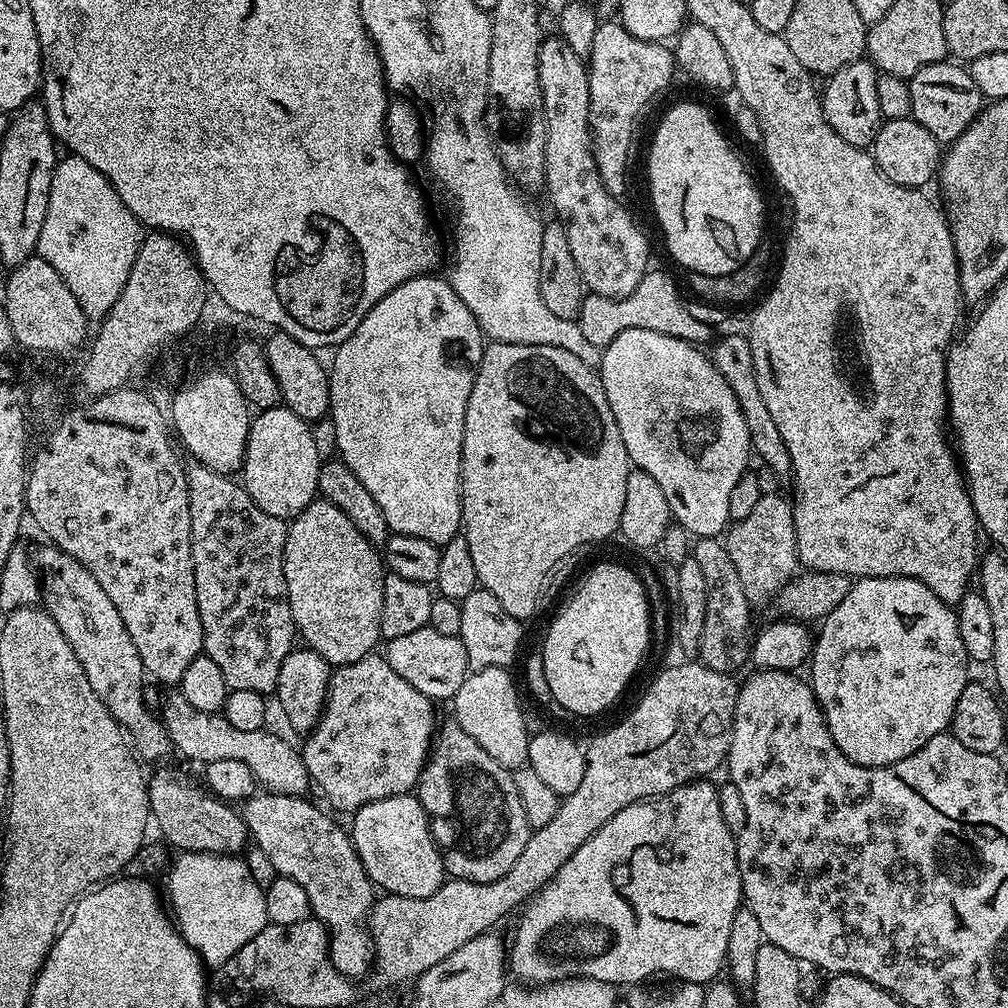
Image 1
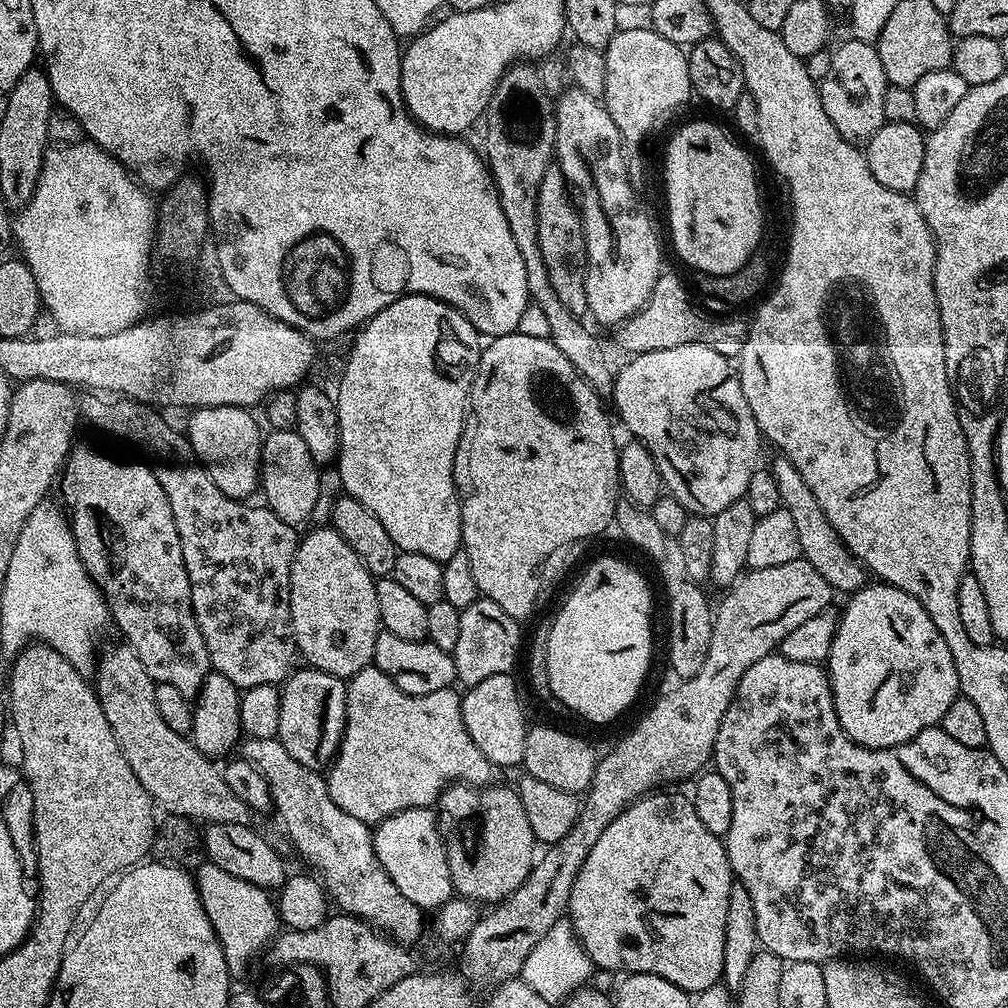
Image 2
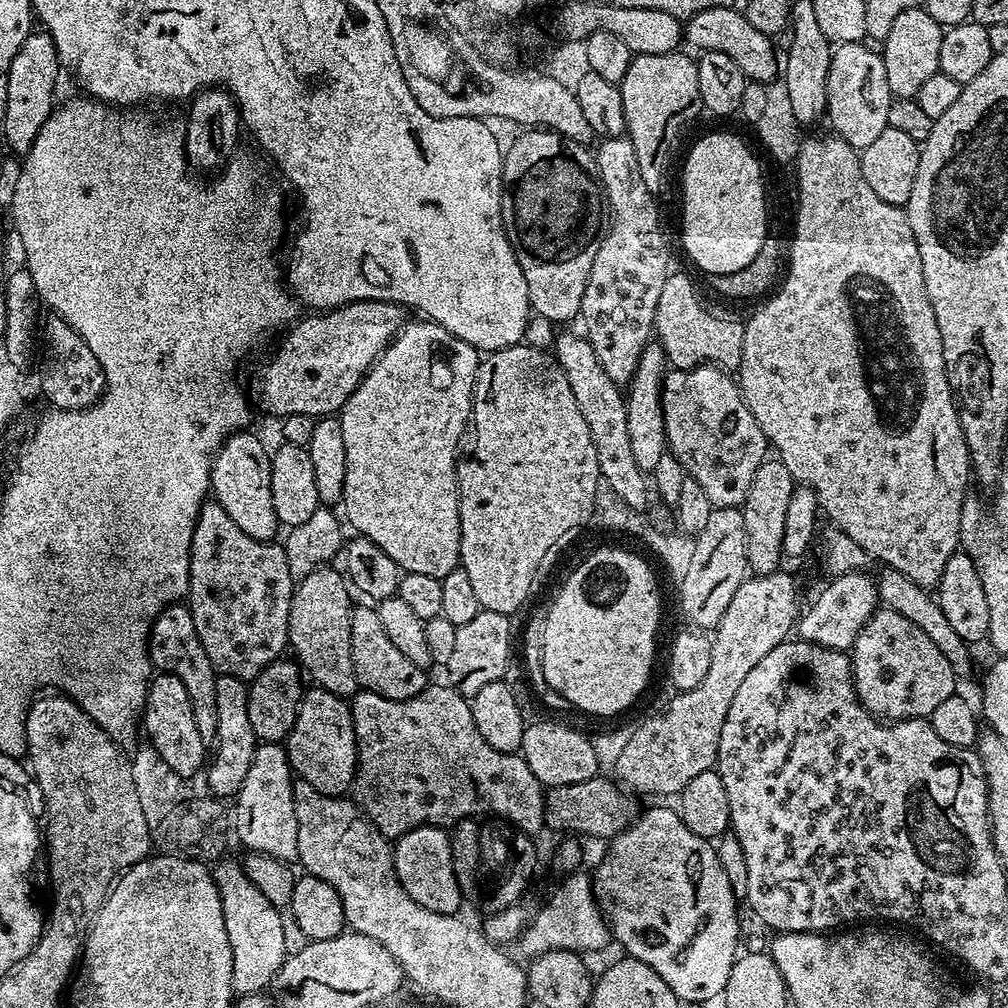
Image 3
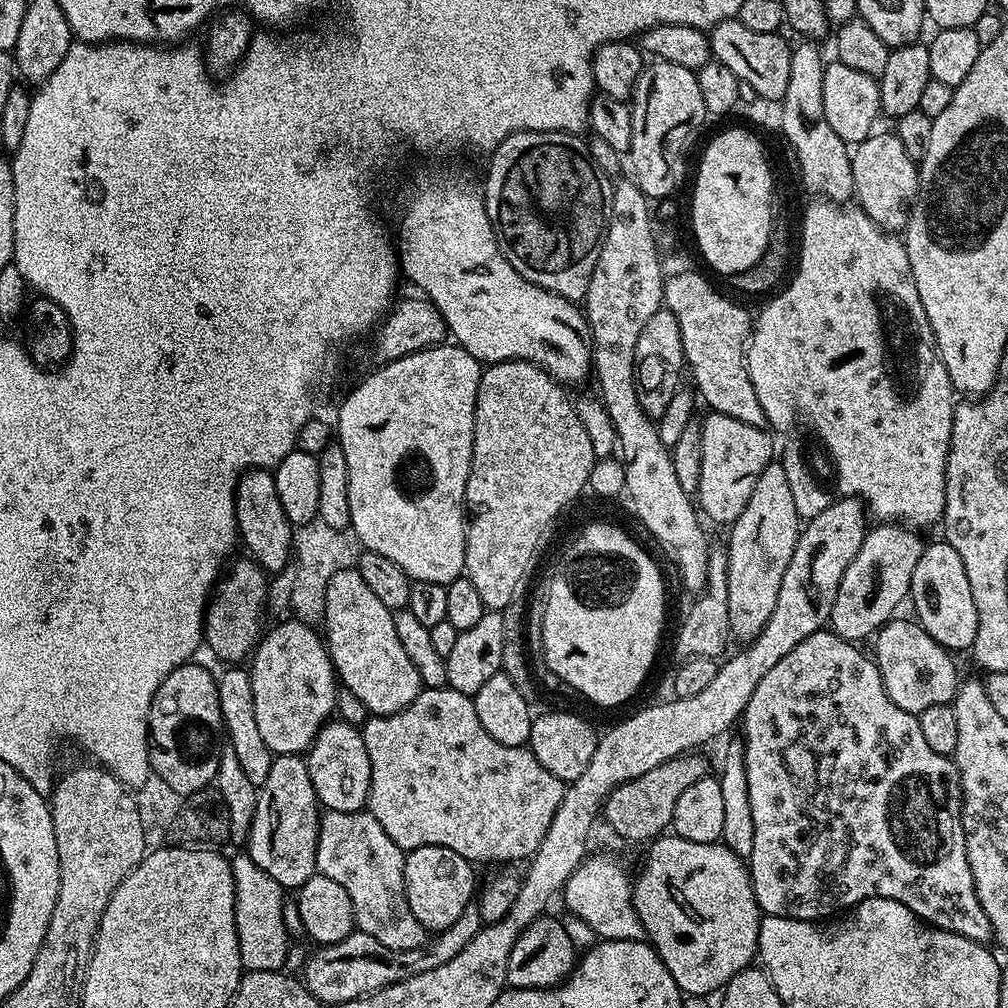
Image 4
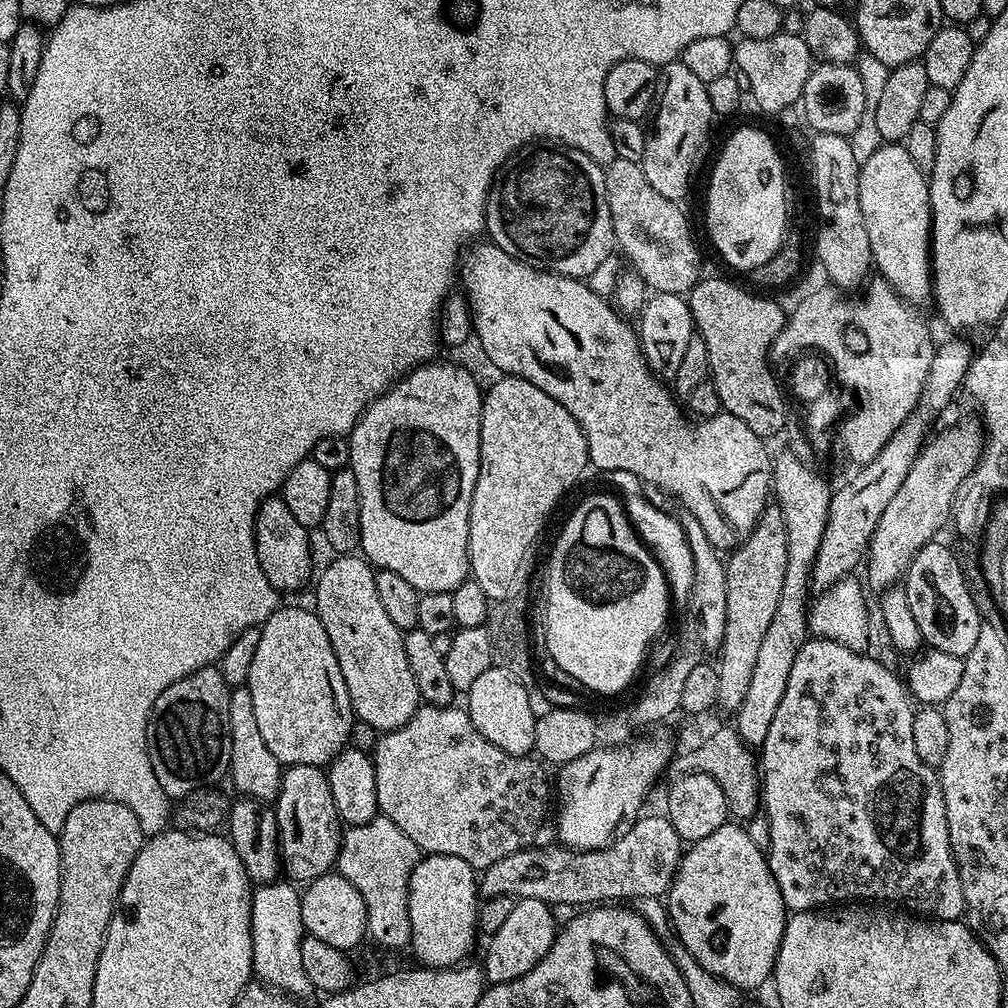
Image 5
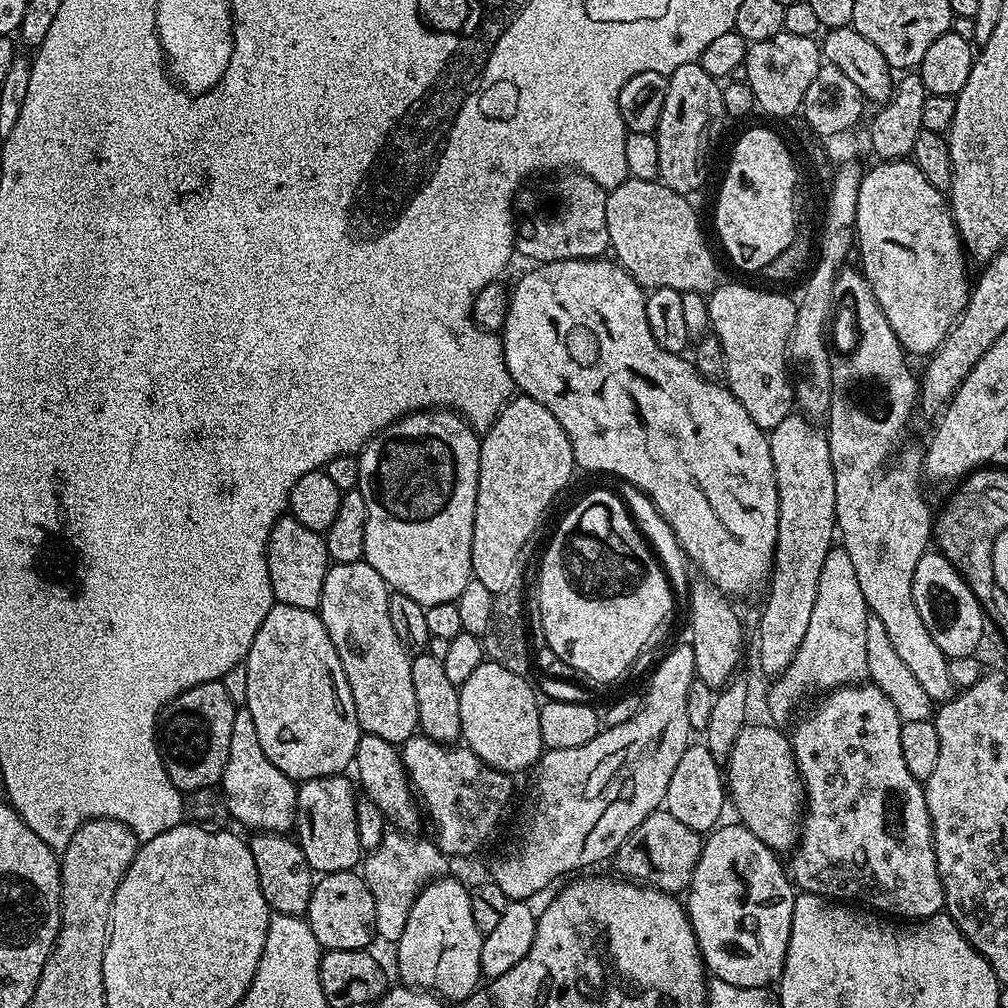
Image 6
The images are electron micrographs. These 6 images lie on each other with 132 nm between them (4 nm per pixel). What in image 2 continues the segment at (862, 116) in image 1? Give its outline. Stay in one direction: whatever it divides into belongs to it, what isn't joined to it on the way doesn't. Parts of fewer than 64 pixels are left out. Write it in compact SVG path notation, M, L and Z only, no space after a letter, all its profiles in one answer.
M851 38L845 40L845 44L833 54L824 77L819 77L818 87L822 106L826 114L830 114L830 122L834 122L838 134L860 146L886 122L882 98L886 94L889 82L872 44Z

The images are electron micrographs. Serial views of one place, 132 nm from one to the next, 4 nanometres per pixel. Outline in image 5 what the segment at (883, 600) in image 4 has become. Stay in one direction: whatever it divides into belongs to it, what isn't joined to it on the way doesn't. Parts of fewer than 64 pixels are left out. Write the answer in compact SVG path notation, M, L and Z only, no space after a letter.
M964 420L936 438L931 437L915 459L910 473L906 474L897 494L890 498L866 553L866 584L871 591L873 588L873 593L879 594L885 588L893 587L907 573L921 546L933 541L938 530L949 523L954 494L971 474L983 452L983 429L977 421L974 422Z

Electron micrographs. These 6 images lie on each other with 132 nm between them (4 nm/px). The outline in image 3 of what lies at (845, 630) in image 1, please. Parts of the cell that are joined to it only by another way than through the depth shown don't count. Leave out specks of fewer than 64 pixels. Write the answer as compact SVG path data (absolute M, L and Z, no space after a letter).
M881 607L868 619L866 626L852 643L850 659L852 680L856 684L856 693L860 695L860 703L873 716L885 722L931 717L932 711L957 691L958 678L954 674L952 664L946 662L942 650L938 650L938 646L930 642L930 637L922 630L918 630L914 622L910 622L910 618L902 618L902 614L886 607Z

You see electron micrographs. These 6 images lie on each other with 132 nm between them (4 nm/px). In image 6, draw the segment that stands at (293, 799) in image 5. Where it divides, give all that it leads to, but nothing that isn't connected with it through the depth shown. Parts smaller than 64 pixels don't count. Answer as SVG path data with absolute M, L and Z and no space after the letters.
M341 774L339 776L327 776L326 778L314 778L313 780L303 781L303 783L301 783L299 785L299 787L297 787L297 790L296 790L296 823L294 825L294 836L300 845L300 849L302 850L302 854L306 854L306 862L310 862L310 866L312 867L313 873L327 874L330 872L351 872L351 871L353 871L353 869L355 869L357 867L357 865L359 865L361 863L362 849L360 847L360 843L358 842L358 821L357 821L357 819L354 818L354 806L356 805L357 799L358 799L358 792L357 792L357 789L354 787L354 784L353 784L354 789L352 789L352 784L350 781L347 780L348 778L349 777L347 775L344 775L344 774Z

